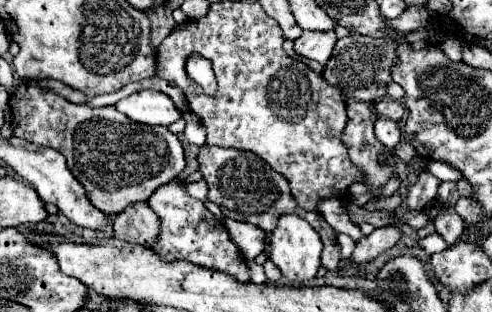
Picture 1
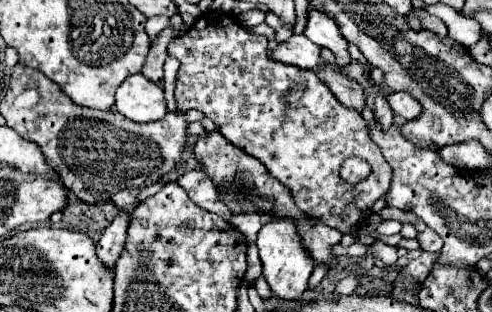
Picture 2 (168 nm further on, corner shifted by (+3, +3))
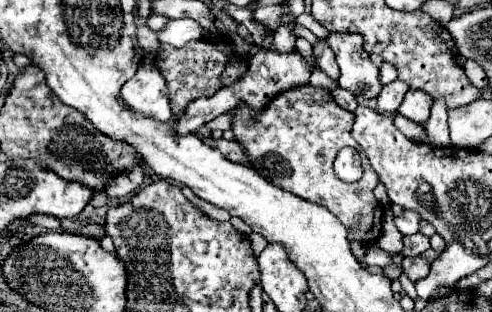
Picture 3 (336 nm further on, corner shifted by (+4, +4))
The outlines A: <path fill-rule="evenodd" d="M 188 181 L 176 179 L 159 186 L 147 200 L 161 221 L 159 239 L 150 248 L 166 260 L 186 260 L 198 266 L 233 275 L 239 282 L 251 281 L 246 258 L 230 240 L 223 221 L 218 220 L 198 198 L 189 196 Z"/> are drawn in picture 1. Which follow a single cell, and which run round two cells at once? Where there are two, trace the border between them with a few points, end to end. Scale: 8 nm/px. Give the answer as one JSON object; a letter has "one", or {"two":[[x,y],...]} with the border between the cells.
{"A":"one"}

